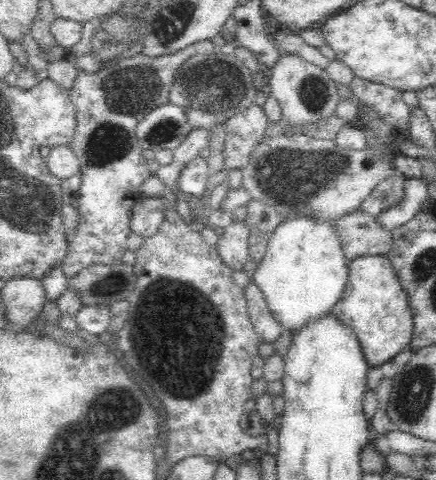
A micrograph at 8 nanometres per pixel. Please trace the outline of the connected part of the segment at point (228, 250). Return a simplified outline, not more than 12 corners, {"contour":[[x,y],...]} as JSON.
{"contour":[[242,221],[224,228],[215,246],[231,271],[250,258],[248,231]]}

